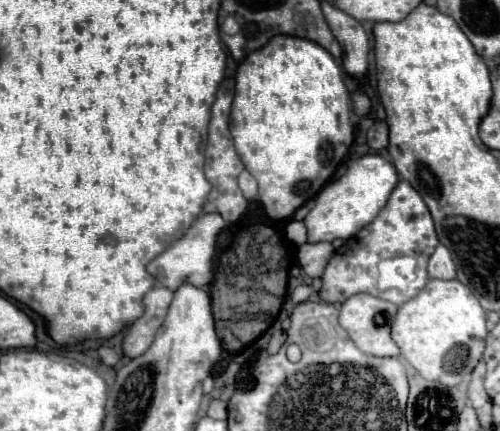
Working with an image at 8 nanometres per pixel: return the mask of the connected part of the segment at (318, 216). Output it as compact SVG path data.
M364 155L358 161L354 161L338 181L326 185L318 193L314 207L304 219L308 227L308 243L350 239L352 235L356 235L364 225L376 219L398 181L400 177L394 165L386 161L382 155Z

